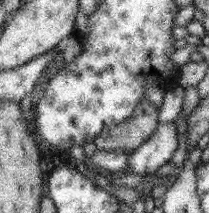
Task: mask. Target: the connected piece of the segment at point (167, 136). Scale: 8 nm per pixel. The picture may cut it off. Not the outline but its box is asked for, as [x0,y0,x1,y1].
[128,123,178,176]

